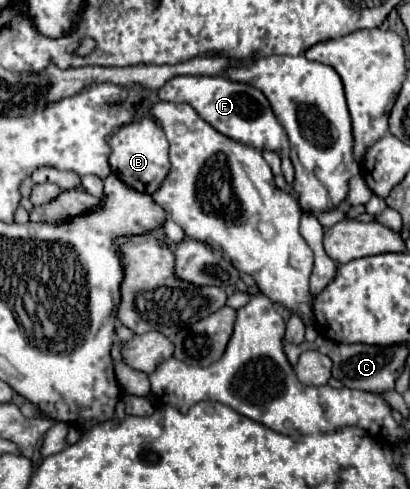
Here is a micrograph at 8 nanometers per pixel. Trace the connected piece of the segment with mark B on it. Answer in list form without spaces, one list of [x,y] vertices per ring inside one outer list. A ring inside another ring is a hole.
[[[149,116],[133,120],[133,122],[121,126],[119,130],[115,130],[115,134],[109,138],[109,148],[111,148],[111,156],[109,156],[111,170],[125,184],[135,188],[137,192],[153,194],[157,190],[157,186],[165,180],[165,176],[167,176],[167,172],[171,168],[171,162],[169,162],[169,142],[165,138],[165,132]]]

